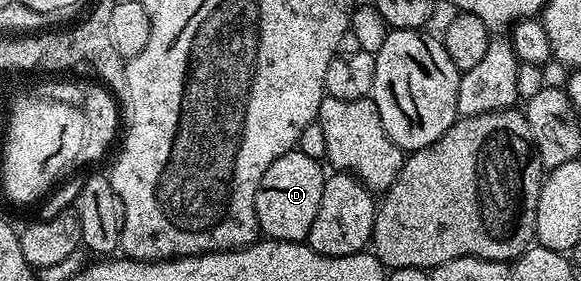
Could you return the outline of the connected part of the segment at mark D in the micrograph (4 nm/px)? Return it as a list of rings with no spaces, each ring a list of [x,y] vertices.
[[[295,150],[285,152],[272,162],[272,166],[268,166],[268,170],[264,170],[264,178],[260,178],[260,186],[256,190],[256,218],[263,237],[288,242],[305,241],[308,230],[312,230],[312,218],[316,218],[316,210],[320,210],[320,194],[326,181],[322,167],[319,161],[308,158],[308,154]]]

